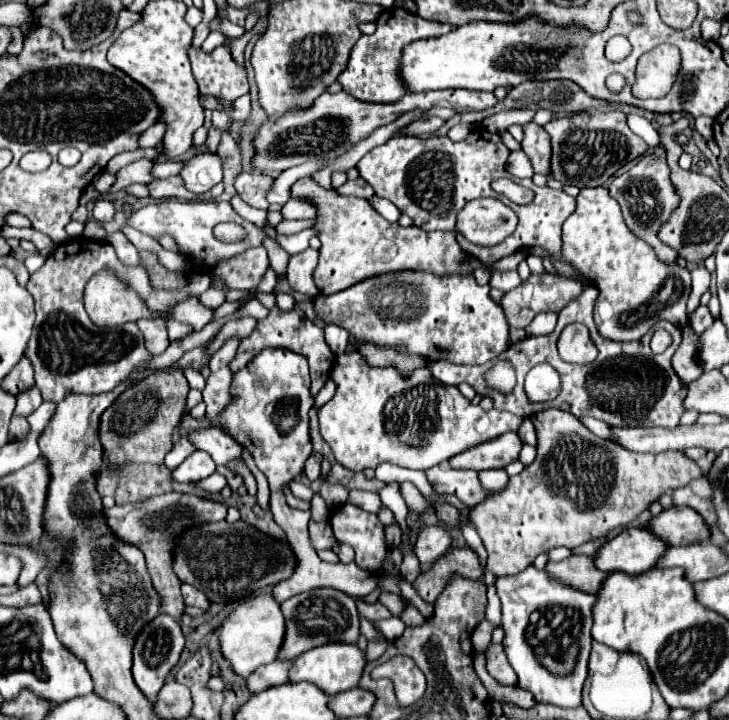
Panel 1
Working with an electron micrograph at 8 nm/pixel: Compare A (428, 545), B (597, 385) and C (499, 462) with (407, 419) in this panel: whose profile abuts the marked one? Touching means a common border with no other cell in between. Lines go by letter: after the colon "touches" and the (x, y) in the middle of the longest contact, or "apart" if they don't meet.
A: apart
B: touches (438, 379)
C: touches (479, 444)

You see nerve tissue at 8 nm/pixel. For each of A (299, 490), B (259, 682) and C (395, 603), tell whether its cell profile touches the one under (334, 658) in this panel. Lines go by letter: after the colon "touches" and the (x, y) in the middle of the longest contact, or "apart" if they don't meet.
A: apart
B: touches (289, 671)
C: apart

